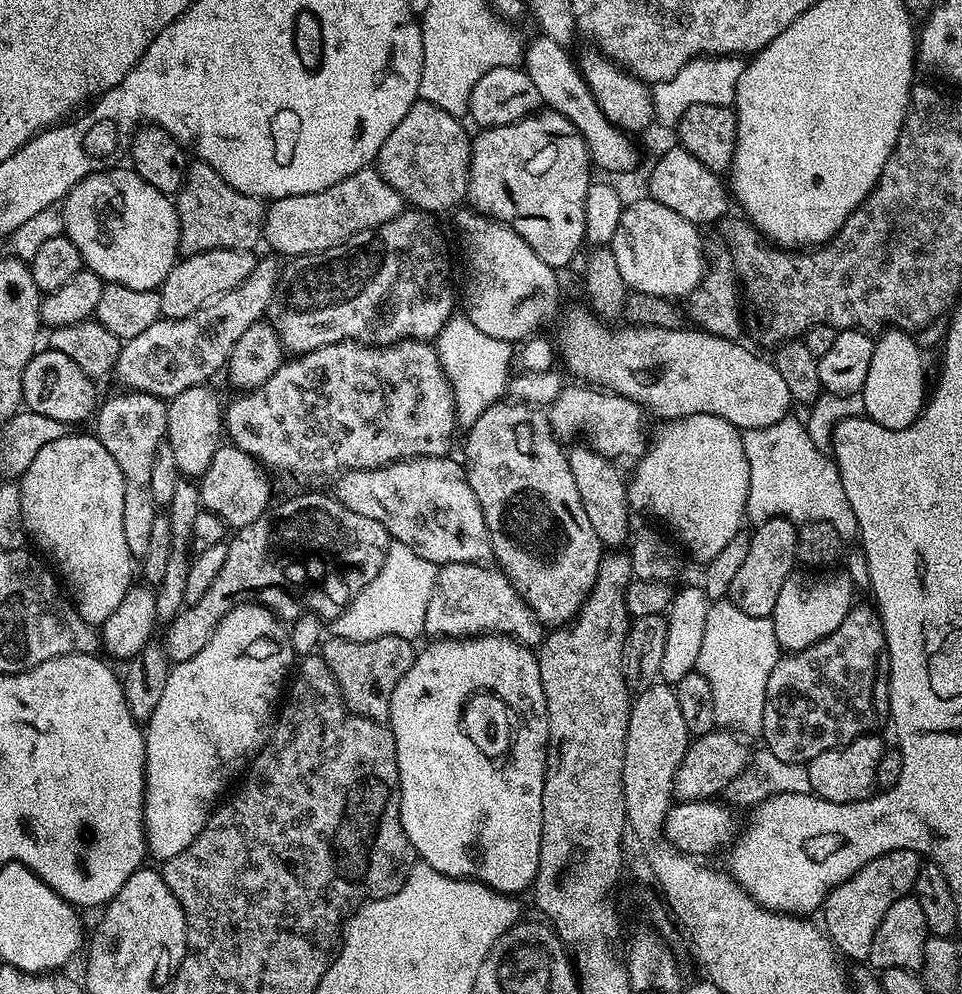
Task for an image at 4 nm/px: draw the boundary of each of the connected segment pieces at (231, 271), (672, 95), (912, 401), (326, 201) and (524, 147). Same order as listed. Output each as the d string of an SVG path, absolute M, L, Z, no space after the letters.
M211 248L208 252L199 252L193 256L177 259L176 265L166 274L159 286L162 302L161 317L165 320L177 320L194 314L209 302L215 302L230 290L242 286L254 270L258 256L247 248Z
M702 56L699 60L692 60L674 78L661 84L651 85L652 114L657 125L669 124L675 126L680 123L682 114L690 110L690 106L728 106L736 99L738 78L744 70L744 64L734 56Z
M889 326L879 333L878 339L874 343L874 354L870 354L870 368L866 370L866 382L860 387L859 394L864 403L864 415L869 420L878 422L878 426L886 426L886 430L902 430L906 426L910 426L924 409L926 403L924 356L920 353L916 340L917 337L913 333Z
M369 166L358 170L358 174L350 174L350 178L342 178L342 182L326 190L271 201L264 213L262 240L274 251L281 252L284 258L309 256L330 250L330 246L338 246L362 230L395 220L405 208L404 197L380 177L375 167Z
M541 110L513 124L494 126L477 131L475 135L471 137L471 142L472 153L470 154L467 203L471 205L475 211L483 214L483 216L492 217L496 223L510 226L510 230L514 230L514 234L518 234L518 238L522 238L522 242L526 242L526 246L530 246L530 250L534 250L534 254L538 254L538 258L542 258L542 262L546 262L546 266L563 270L563 268L579 254L580 247L585 247L586 244L584 239L584 231L586 230L586 190L588 189L588 185L593 183L594 180L594 176L592 176L592 172L594 173L594 165L591 156L588 154L588 147L582 138L582 134L578 134L578 130L575 126L562 114L551 110Z

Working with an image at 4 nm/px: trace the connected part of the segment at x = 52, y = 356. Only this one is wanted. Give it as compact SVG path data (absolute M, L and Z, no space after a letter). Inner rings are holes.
M49 347L37 351L22 374L23 403L27 411L46 414L46 418L54 418L69 426L93 419L98 407L96 388L94 381L82 374L82 369L75 362L70 362L66 354L58 354L58 350Z

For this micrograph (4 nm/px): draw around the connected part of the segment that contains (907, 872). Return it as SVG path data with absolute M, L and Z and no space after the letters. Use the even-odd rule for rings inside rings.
M890 850L890 854L874 858L874 862L862 866L858 874L846 878L846 882L830 890L822 905L822 928L841 957L849 956L852 960L867 961L870 942L882 918L886 918L886 910L890 910L890 906L898 902L898 898L909 895L915 889L921 863L922 857L914 850Z

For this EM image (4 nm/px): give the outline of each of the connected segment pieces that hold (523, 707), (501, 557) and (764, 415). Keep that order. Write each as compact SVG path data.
M481 634L467 638L436 638L428 643L432 644L426 645L424 649L421 647L417 651L416 660L410 666L410 670L406 670L402 682L398 682L398 686L394 686L394 694L390 698L390 714L388 715L387 727L392 729L392 737L396 743L396 761L400 771L400 821L402 822L402 830L408 841L411 842L412 849L416 851L417 857L434 870L438 870L447 876L453 876L455 880L476 880L479 884L493 888L495 892L505 894L527 893L531 889L532 883L536 881L540 851L542 850L542 790L544 789L544 775L548 765L548 711L546 710L546 694L542 690L542 674L540 673L540 661L537 653L529 645L519 644L511 636L499 634Z
M497 402L468 429L468 441L464 444L463 463L466 465L470 490L482 506L482 518L486 518L486 530L490 534L492 554L499 571L511 582L514 590L534 610L545 626L564 626L580 613L594 582L598 578L598 566L602 545L598 534L586 518L582 497L570 474L567 451L552 433L548 417L539 407L527 402Z
M587 307L572 308L564 316L564 321L560 324L560 329L554 337L555 351L558 353L559 359L564 359L564 364L577 376L577 381L587 382L589 385L595 386L601 390L607 390L618 396L630 398L641 408L649 413L657 412L661 417L661 421L680 420L684 416L693 416L694 414L714 414L718 418L726 418L726 422L730 422L736 428L747 430L749 428L764 428L774 426L776 422L787 417L790 410L788 407L793 407L794 401L786 388L785 379L778 374L773 361L771 359L763 360L760 356L755 356L748 348L743 348L742 345L736 344L735 339L725 338L723 336L715 336L709 332L701 332L692 326L681 326L678 328L641 328L639 326L623 326L624 328L616 328L620 326L609 326L605 321L601 320L595 312Z

